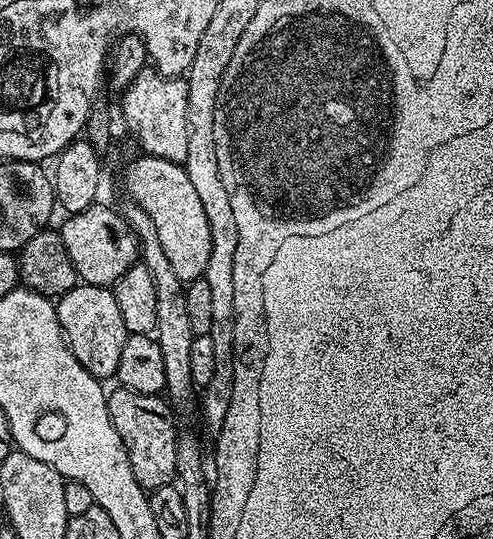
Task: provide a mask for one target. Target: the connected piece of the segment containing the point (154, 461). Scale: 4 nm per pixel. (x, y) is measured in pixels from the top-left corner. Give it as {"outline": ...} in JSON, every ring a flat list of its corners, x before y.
{"outline":[[115,388,115,391,107,394,109,416,113,420,113,428,117,428,127,449,127,455,133,464,133,476,137,476,143,489,148,492,170,486,177,478,177,427,175,428,175,414,167,405,168,399,157,394,142,394,122,388]]}

